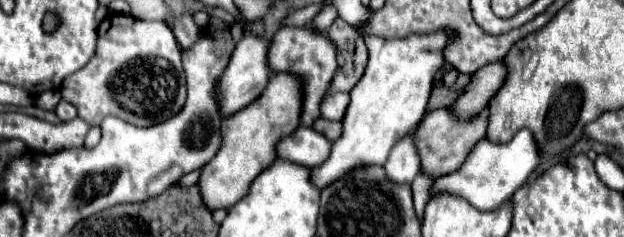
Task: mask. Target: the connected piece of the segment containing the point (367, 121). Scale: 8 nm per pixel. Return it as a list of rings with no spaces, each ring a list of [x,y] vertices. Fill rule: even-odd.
[[[438,31],[432,35],[410,35],[406,39],[382,39],[382,37],[372,37],[372,35],[366,35],[364,39],[370,51],[370,59],[368,59],[368,67],[362,79],[350,91],[350,105],[342,119],[344,135],[340,135],[340,139],[332,143],[330,157],[320,167],[312,169],[312,181],[316,183],[316,187],[320,187],[320,191],[328,187],[328,183],[334,183],[336,179],[340,179],[344,171],[352,171],[352,167],[360,167],[360,163],[376,163],[376,165],[386,163],[390,149],[404,135],[410,135],[420,123],[420,119],[424,117],[432,83],[434,83],[434,73],[444,63],[444,57],[442,57],[442,49],[446,45],[444,31]]]

